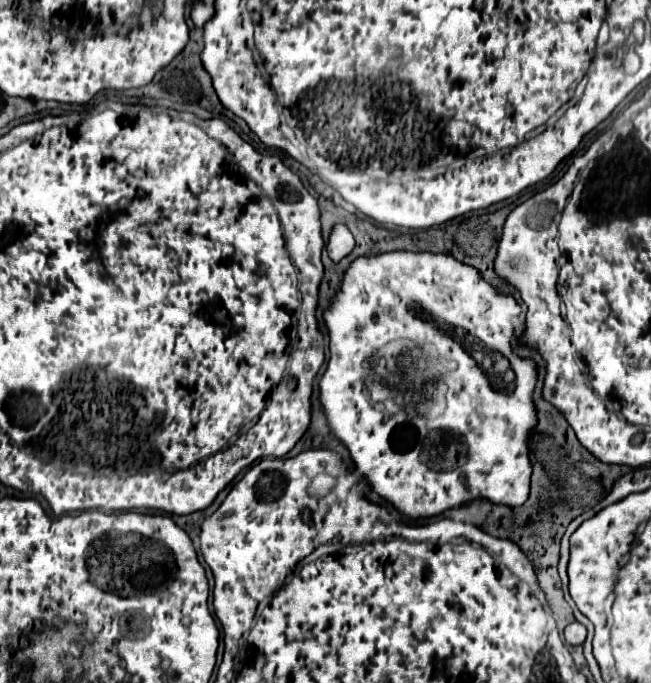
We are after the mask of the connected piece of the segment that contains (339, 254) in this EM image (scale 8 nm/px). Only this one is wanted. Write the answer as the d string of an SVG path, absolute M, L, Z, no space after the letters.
M344 224L332 226L326 250L334 262L340 262L344 256L348 256L354 250L354 236L350 234L350 230Z

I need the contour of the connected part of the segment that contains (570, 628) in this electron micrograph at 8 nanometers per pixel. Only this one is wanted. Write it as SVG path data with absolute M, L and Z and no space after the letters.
M572 622L564 628L564 638L568 644L582 644L586 638L586 628L580 622Z

